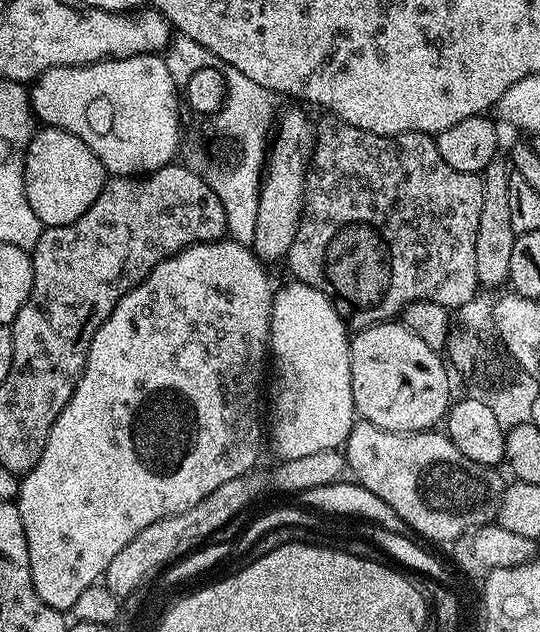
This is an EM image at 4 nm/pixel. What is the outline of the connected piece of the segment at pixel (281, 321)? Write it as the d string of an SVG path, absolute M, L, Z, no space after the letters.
M295 278L289 281L275 289L270 318L270 356L274 364L276 360L276 401L272 404L270 440L272 436L280 460L306 458L306 454L318 450L340 448L358 419L350 386L350 329L345 317L338 314L322 290L314 290L314 286Z

